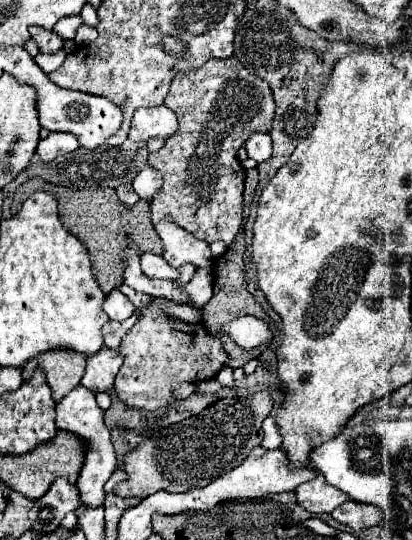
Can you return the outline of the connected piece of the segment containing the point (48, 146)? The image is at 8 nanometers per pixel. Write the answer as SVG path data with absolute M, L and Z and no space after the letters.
M51 132L45 140L41 140L37 144L37 154L39 154L39 158L43 162L51 162L59 154L73 152L77 148L79 148L79 142L77 142L75 134L69 134L69 132Z

